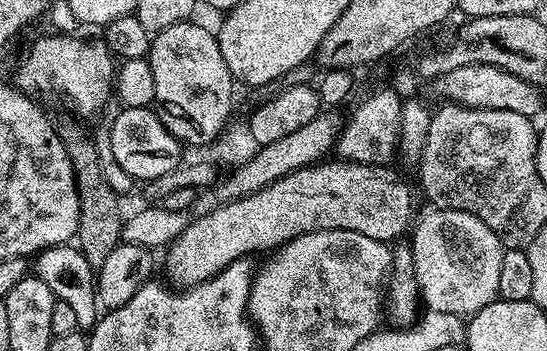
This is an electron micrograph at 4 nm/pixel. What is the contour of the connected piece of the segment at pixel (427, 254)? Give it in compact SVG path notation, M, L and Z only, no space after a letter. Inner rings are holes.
M433 208L411 230L410 248L421 302L434 311L450 311L465 319L497 300L498 274L505 248L498 235L466 211Z

